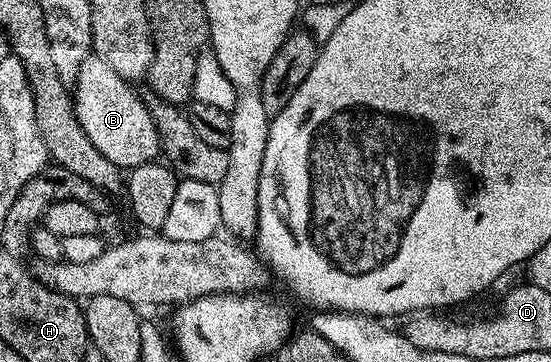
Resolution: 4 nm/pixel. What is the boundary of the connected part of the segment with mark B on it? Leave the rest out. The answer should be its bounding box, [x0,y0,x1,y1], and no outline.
[73,56,160,168]

